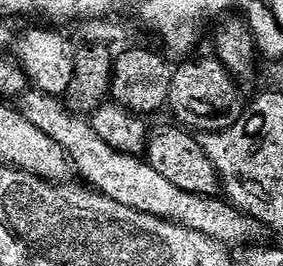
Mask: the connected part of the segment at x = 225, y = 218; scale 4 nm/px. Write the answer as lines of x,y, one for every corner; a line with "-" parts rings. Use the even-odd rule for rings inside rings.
30,91
19,98
19,112
22,117
35,123
35,127
39,127
39,131
43,131
43,135
47,135
52,141
59,143
59,147
71,162
75,173
77,169
78,175
85,180
82,182
86,186
92,187
102,197
110,197
115,199
115,203
123,203
123,207
131,207
135,211
143,211
147,215
162,217
164,221
174,221
176,225
182,225
191,231
199,231
199,235
207,235
226,247
234,247
233,245
245,247
250,243
260,242
257,240
263,233
263,227
256,219
240,213
236,205
230,205
228,200
222,199
220,196
200,197
194,193
179,191
179,187
175,187
175,183
163,179
163,175
159,175
159,171
155,171
155,167
151,167
148,160
142,159
140,156
132,157
126,153
115,152
111,147
107,147
107,143
103,143
103,139
99,139
99,135
95,135
92,124
84,116
72,113
67,108
64,100
48,97
46,93

